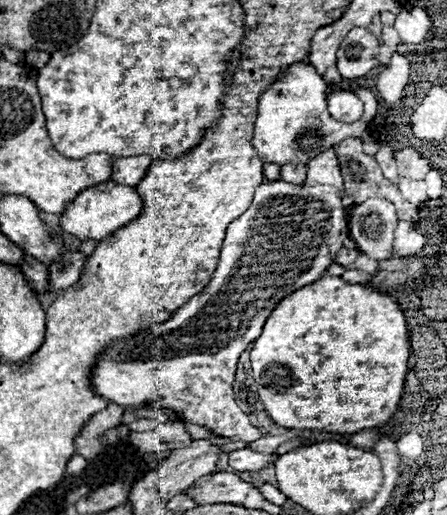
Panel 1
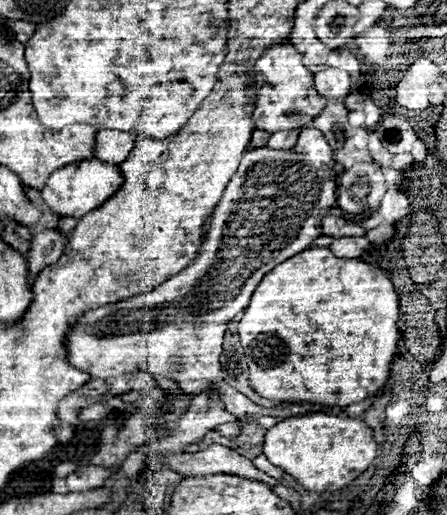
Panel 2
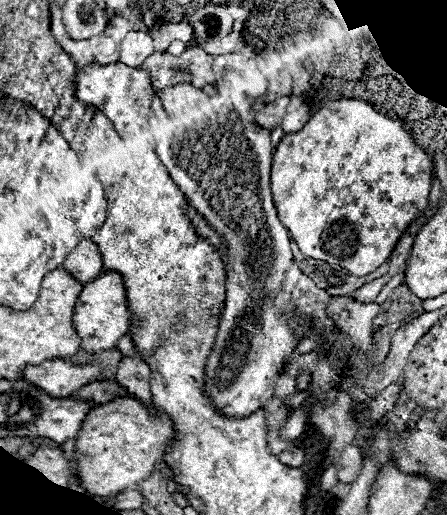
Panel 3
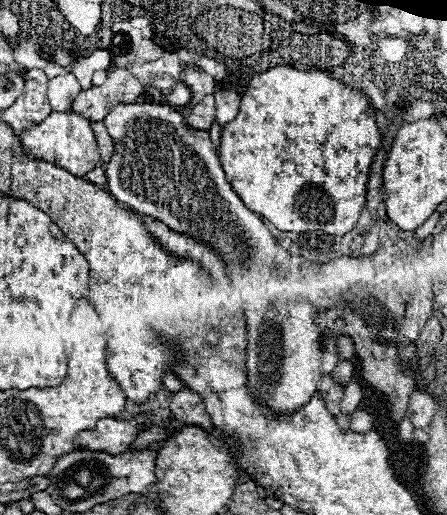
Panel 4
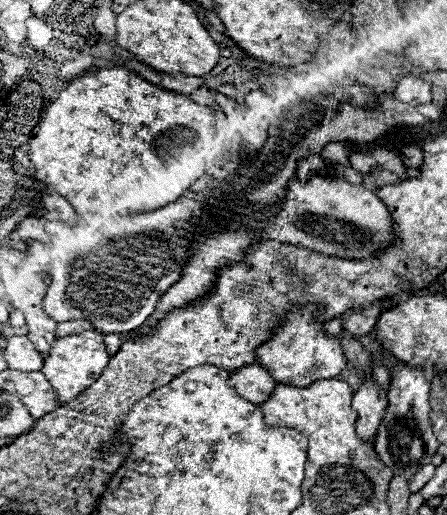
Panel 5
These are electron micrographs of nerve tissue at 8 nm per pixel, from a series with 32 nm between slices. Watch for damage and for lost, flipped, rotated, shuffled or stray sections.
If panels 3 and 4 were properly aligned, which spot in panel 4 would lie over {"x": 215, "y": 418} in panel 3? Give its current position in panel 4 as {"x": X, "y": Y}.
{"x": 277, "y": 413}

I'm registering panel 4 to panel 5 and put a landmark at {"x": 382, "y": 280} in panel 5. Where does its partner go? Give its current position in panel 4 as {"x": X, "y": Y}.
{"x": 230, "y": 422}

